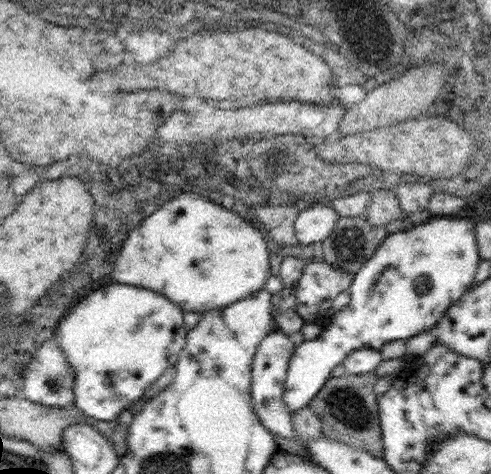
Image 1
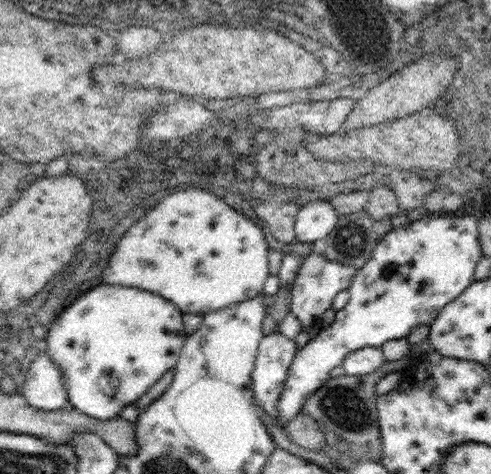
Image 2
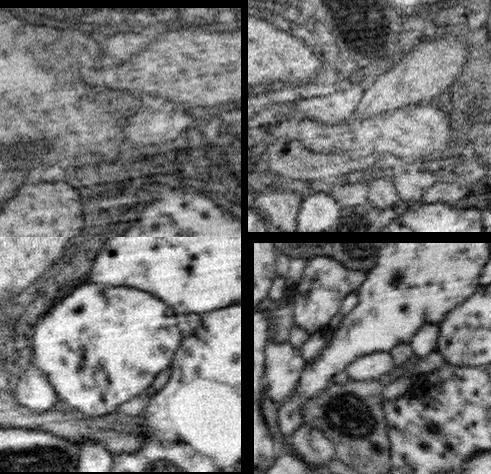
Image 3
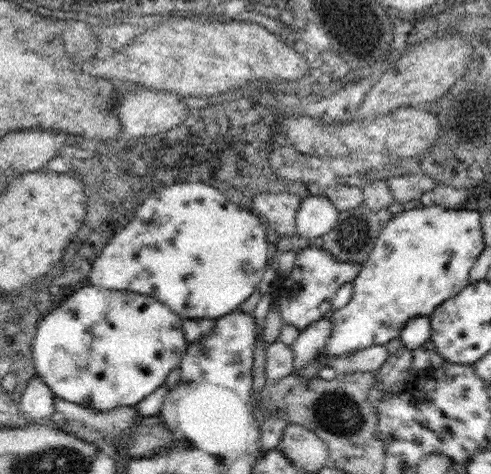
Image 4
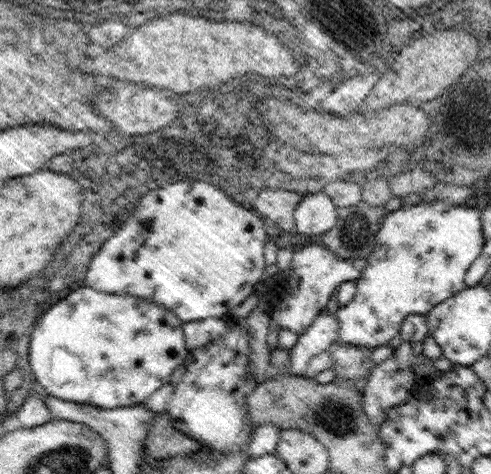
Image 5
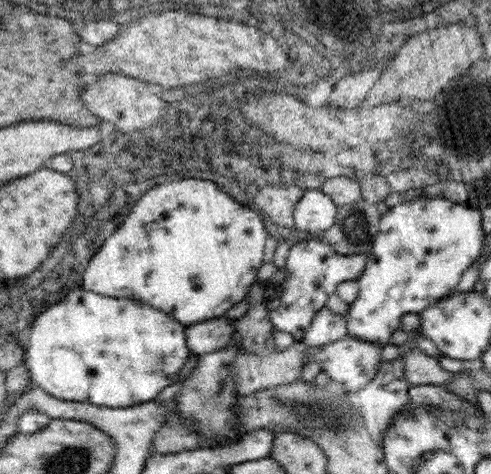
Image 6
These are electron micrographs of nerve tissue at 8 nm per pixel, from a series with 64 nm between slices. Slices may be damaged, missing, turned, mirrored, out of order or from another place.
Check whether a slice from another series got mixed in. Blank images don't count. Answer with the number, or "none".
none

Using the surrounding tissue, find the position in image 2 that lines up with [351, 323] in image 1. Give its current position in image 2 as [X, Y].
[351, 323]

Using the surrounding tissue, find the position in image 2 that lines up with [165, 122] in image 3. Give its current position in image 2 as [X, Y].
[170, 114]

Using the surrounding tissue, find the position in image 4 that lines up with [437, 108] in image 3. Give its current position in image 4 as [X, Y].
[435, 113]

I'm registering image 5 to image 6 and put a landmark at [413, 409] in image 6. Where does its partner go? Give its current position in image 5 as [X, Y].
[413, 409]

